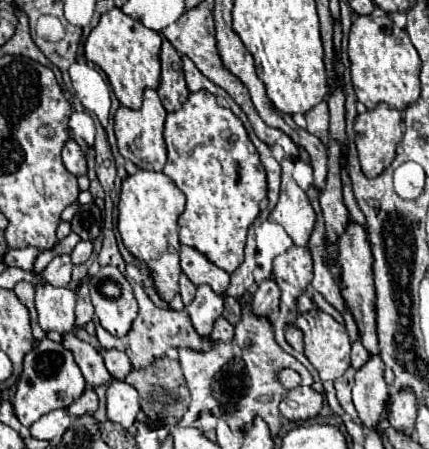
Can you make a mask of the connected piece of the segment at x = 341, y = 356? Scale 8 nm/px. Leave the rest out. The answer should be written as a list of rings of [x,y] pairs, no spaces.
[[[323,310],[299,316],[293,326],[303,332],[305,356],[317,368],[321,380],[335,380],[349,368],[351,344],[345,328]]]

